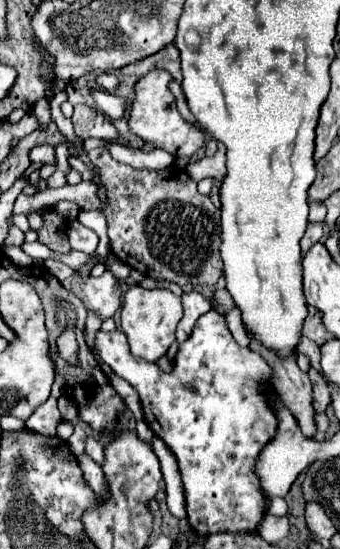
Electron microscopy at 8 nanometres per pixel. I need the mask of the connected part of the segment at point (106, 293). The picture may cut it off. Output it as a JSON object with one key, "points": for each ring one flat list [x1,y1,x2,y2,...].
{"points":[[105,271,101,277,69,277,63,281,71,293,75,293,87,311,93,311,101,321,113,317,121,307,121,289,119,279]]}

